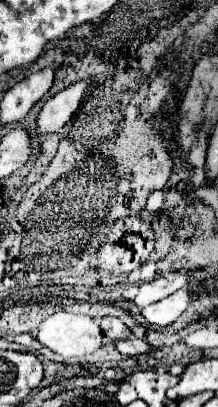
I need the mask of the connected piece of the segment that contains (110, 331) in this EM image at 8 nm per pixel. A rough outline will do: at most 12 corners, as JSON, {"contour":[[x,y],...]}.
{"contour":[[113,316],[99,320],[109,342],[127,340],[131,330]]}

